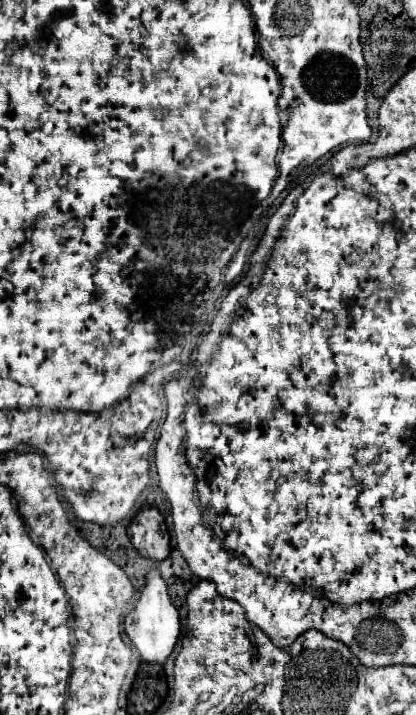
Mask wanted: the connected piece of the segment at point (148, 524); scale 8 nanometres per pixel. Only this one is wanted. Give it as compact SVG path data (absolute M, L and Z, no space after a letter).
M141 507L135 519L131 521L129 539L137 547L137 551L143 557L161 561L169 557L171 545L169 545L169 531L165 527L165 519L155 507Z

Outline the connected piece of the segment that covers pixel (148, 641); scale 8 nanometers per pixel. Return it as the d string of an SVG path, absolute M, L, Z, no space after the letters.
M151 569L145 575L145 587L141 591L141 597L135 601L135 607L125 617L125 631L137 647L141 659L147 663L163 663L173 651L179 637L179 615L167 593L167 583L157 569Z

